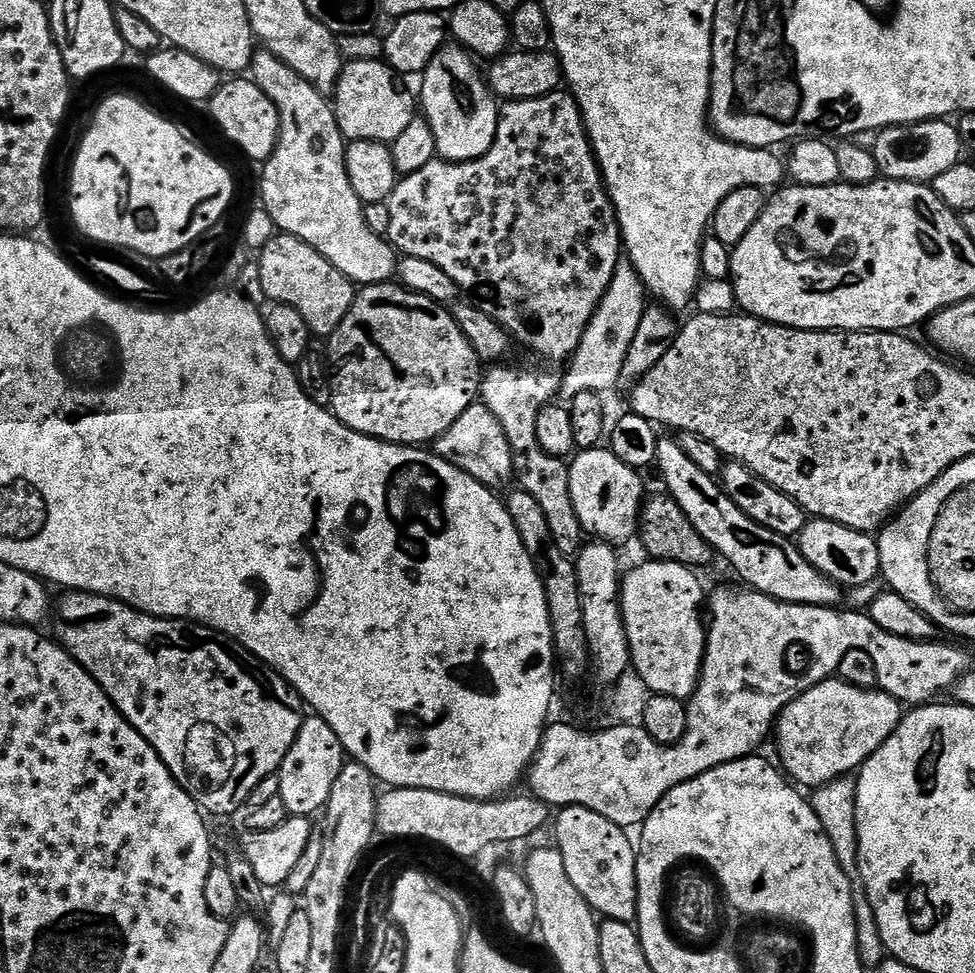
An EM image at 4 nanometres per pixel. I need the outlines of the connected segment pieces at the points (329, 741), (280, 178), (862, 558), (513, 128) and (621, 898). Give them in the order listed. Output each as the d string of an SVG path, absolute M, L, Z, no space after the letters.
M312 714L304 719L298 730L296 741L280 763L280 797L289 814L294 816L315 817L328 803L330 790L334 790L334 781L343 770L346 753L338 734L321 716Z
M263 50L257 51L252 57L250 78L262 90L262 94L266 94L270 102L274 102L280 120L280 133L272 157L262 164L264 173L260 176L259 203L268 211L281 233L308 243L354 285L389 283L397 275L398 255L387 244L389 241L385 237L374 234L374 230L366 226L364 204L358 194L354 194L354 186L350 186L346 141L340 133L329 97L310 86L310 82L306 82L298 74L294 74L294 70L290 70L277 56Z
M809 519L798 537L798 547L817 571L841 586L868 584L882 571L879 543L869 533L856 532L833 520Z
M564 90L551 92L548 96L533 100L510 100L500 108L500 121L494 142L486 154L477 160L453 162L443 158L432 160L422 170L403 177L386 201L390 210L390 226L393 230L405 228L408 237L404 244L409 257L429 260L440 267L454 280L462 290L476 288L481 296L482 307L490 312L505 332L516 336L534 353L554 362L567 361L573 357L576 347L587 330L592 316L607 292L614 278L615 270L622 261L622 241L620 223L616 220L616 211L612 199L608 197L608 189L604 186L604 177L600 175L600 165L592 152L592 143L588 141L588 131L584 129L584 119L580 108L576 105L576 97Z
M566 807L557 813L558 818L554 826L554 846L562 854L566 867L566 874L577 887L578 892L587 900L587 904L604 920L617 920L623 924L632 924L636 919L637 890L636 890L636 853L635 843L625 829L616 823L603 818L588 807Z

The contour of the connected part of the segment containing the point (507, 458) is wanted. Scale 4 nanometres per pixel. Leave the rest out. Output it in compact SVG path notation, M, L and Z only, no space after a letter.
M482 402L472 404L470 410L466 410L466 414L462 414L462 418L454 422L454 426L450 426L450 430L446 430L436 439L434 451L446 462L458 466L458 470L470 474L488 488L508 490L513 487L514 473L510 444L498 418L494 418L492 411Z

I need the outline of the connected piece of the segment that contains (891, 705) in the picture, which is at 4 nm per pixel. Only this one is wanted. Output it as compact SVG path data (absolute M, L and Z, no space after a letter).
M839 678L821 679L780 711L774 725L779 763L793 781L839 780L860 769L882 742L890 738L901 719L902 705L896 696L870 688L856 688Z

